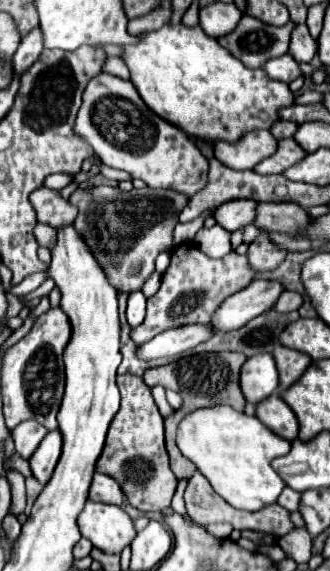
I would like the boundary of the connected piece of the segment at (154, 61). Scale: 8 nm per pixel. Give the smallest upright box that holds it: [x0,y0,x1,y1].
[123,24,295,144]

